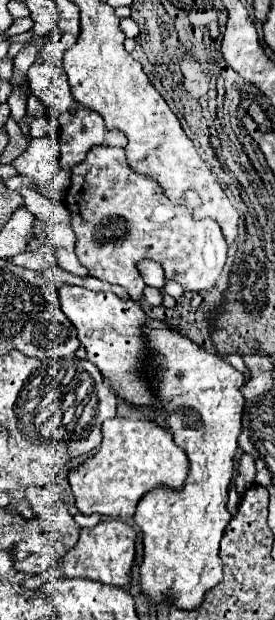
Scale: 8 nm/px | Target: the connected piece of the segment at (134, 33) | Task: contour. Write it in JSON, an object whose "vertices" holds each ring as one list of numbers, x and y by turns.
{"vertices":[[126,17,120,21,120,27,126,38,135,39,139,35,139,28,136,22,131,17]]}

